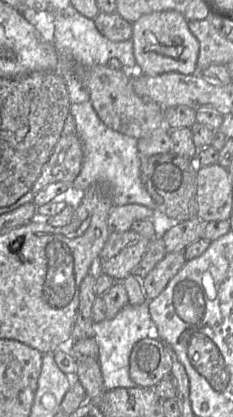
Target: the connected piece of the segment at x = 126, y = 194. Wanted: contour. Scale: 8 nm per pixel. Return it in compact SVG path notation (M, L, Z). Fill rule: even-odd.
M90 101L72 103L70 113L74 118L76 135L83 149L80 173L71 184L73 192L84 192L96 182L107 182L111 188L113 206L134 203L156 210L155 203L141 181L141 156L137 148L137 139L108 127L99 118Z

